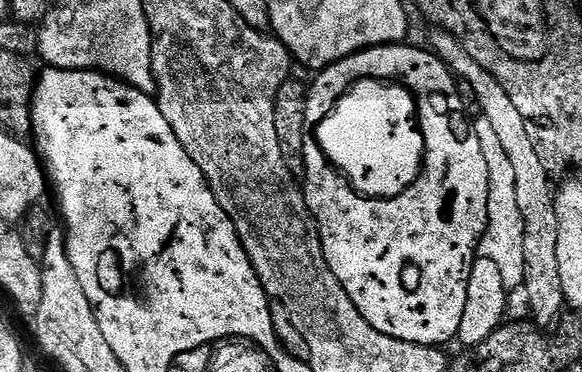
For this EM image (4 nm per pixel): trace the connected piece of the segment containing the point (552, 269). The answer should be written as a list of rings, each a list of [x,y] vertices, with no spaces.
[[[430,30],[429,49],[450,69],[459,83],[464,84],[474,93],[506,162],[510,165],[509,177],[514,180],[516,188],[516,208],[522,217],[522,235],[524,236],[524,276],[522,286],[526,290],[526,302],[530,305],[533,321],[542,328],[550,328],[566,306],[564,288],[560,288],[560,268],[556,261],[556,208],[554,207],[555,191],[550,190],[551,175],[547,174],[540,162],[539,147],[534,146],[534,138],[530,135],[531,127],[526,118],[520,116],[516,104],[505,94],[500,80],[489,75],[480,68],[472,57],[468,56],[461,42],[446,30]]]

